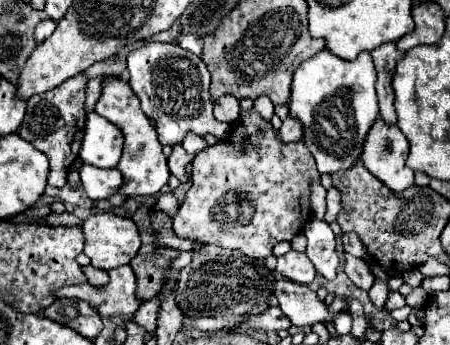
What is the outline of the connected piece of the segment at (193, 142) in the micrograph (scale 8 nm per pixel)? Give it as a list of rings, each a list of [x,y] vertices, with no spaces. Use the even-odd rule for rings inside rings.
[[[187,134],[187,136],[185,136],[185,140],[181,142],[181,146],[187,150],[187,154],[195,156],[197,152],[201,152],[201,150],[207,146],[207,142],[205,142],[201,136],[195,136],[195,134]]]

